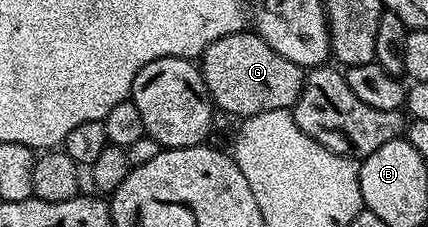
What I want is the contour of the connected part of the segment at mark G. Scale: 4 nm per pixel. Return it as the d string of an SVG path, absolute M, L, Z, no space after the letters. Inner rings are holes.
M247 28L213 40L202 52L201 69L212 103L227 114L239 114L240 119L262 110L291 110L301 96L305 77L304 67L273 52L262 36Z

